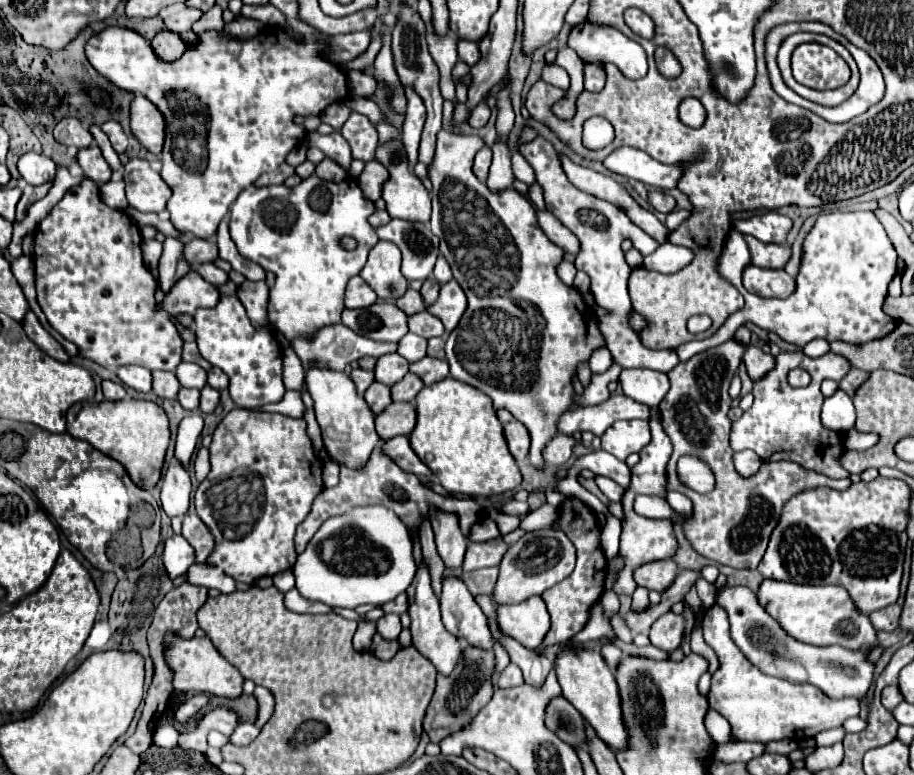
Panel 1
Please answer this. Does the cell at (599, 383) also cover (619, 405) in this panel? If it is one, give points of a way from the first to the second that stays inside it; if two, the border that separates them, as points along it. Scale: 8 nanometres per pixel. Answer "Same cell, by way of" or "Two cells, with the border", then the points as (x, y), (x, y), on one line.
Two cells, with the border (575, 404), (577, 406), (597, 405), (601, 404), (601, 402), (605, 402), (605, 400), (607, 400), (607, 398), (610, 398), (611, 395)

